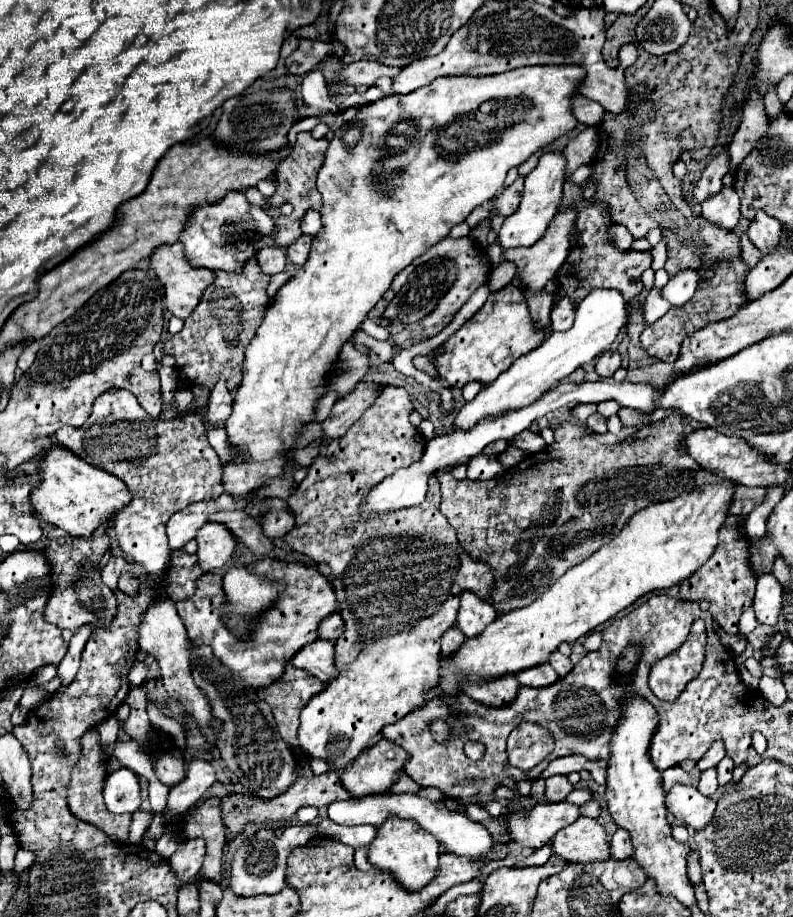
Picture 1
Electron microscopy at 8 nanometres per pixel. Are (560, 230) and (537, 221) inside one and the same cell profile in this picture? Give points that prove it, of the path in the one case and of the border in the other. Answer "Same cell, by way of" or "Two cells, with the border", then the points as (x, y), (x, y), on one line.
Two cells, with the border (504, 251), (511, 248), (533, 246), (533, 244), (542, 240), (547, 228), (550, 227), (551, 220), (557, 215), (558, 209), (561, 206)

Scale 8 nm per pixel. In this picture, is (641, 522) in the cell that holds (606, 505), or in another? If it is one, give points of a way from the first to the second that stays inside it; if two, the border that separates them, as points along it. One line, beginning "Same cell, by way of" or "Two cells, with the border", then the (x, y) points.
Two cells, with the border (589, 558), (601, 546), (611, 542), (621, 532), (628, 517), (635, 515), (652, 503), (672, 500), (687, 492)

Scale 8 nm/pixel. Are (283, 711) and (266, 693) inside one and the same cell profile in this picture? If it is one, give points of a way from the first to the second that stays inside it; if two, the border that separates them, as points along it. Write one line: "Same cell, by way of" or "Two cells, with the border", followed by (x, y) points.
Same cell, by way of (276, 702)

